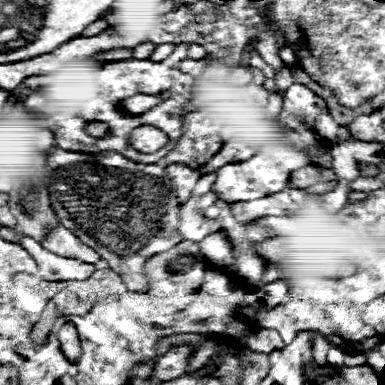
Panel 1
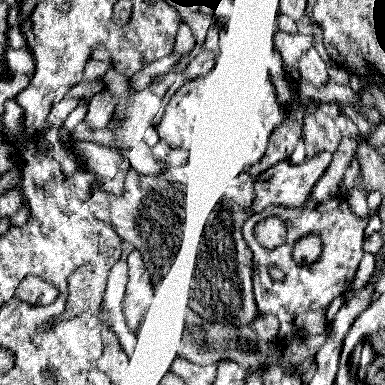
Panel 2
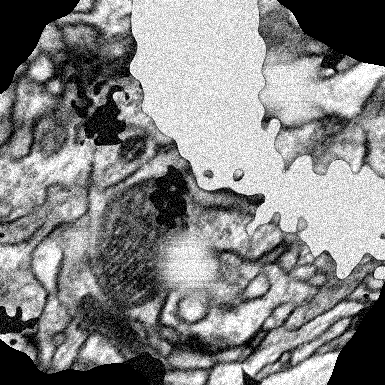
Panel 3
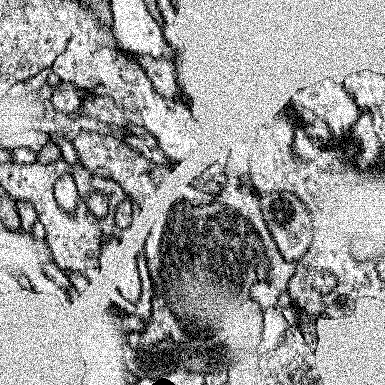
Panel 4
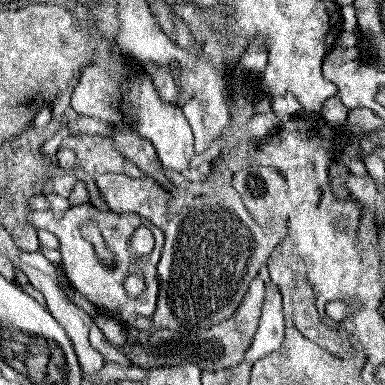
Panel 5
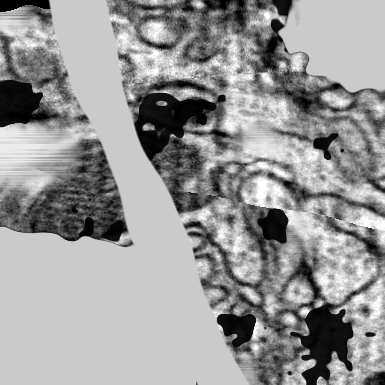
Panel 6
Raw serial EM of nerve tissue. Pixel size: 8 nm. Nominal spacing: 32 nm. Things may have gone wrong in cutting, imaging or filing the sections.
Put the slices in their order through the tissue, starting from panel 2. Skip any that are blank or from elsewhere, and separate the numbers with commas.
2, 1, 5, 3, 4, 6

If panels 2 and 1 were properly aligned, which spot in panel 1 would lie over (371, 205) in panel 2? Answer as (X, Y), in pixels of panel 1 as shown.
(188, 57)

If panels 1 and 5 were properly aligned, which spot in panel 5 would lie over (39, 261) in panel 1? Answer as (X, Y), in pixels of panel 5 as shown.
(265, 348)

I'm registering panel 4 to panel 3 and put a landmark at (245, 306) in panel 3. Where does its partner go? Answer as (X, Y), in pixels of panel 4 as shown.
(70, 227)

